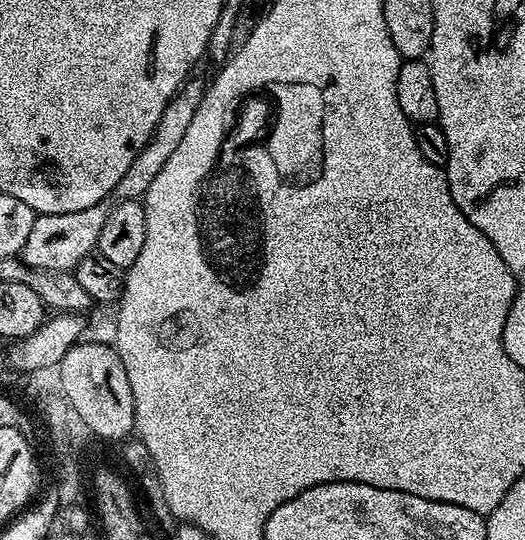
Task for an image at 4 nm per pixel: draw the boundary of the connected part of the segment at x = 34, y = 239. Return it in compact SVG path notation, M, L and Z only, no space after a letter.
M102 202L89 209L77 209L77 213L36 215L33 230L25 240L21 252L23 262L38 271L74 272L75 266L98 248L101 228L105 223L108 210L108 204Z

